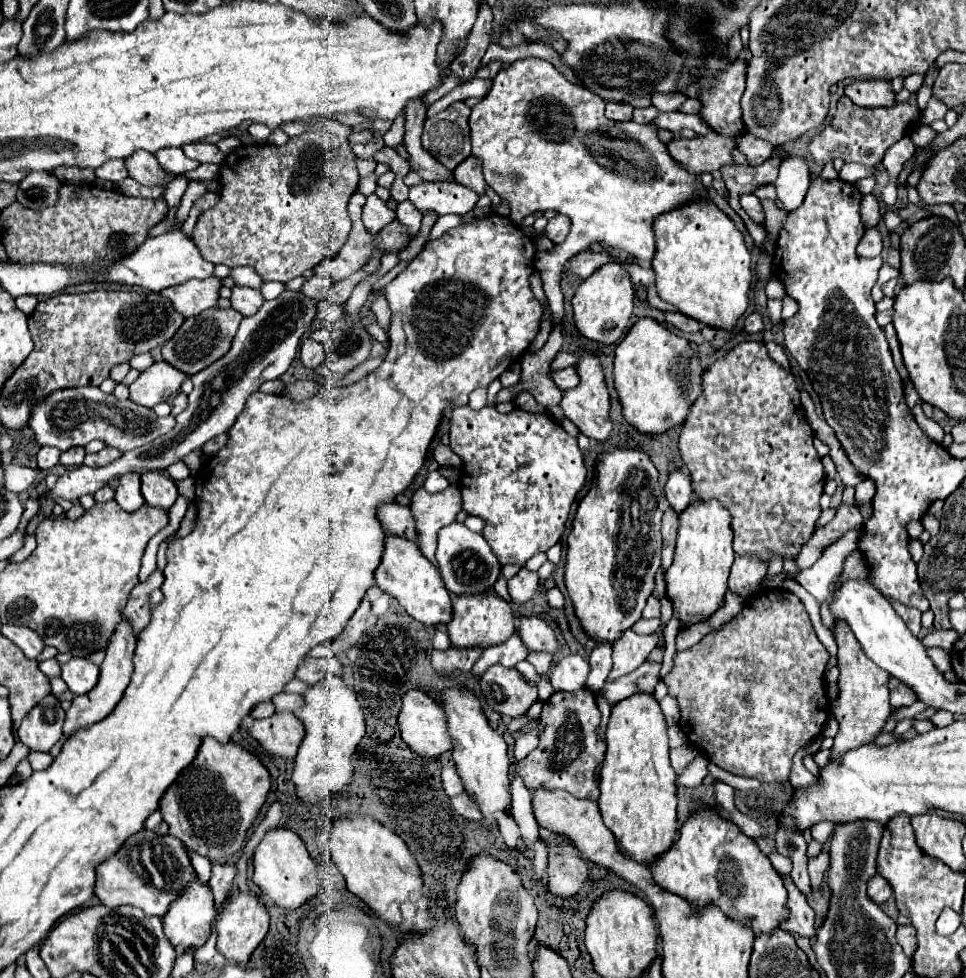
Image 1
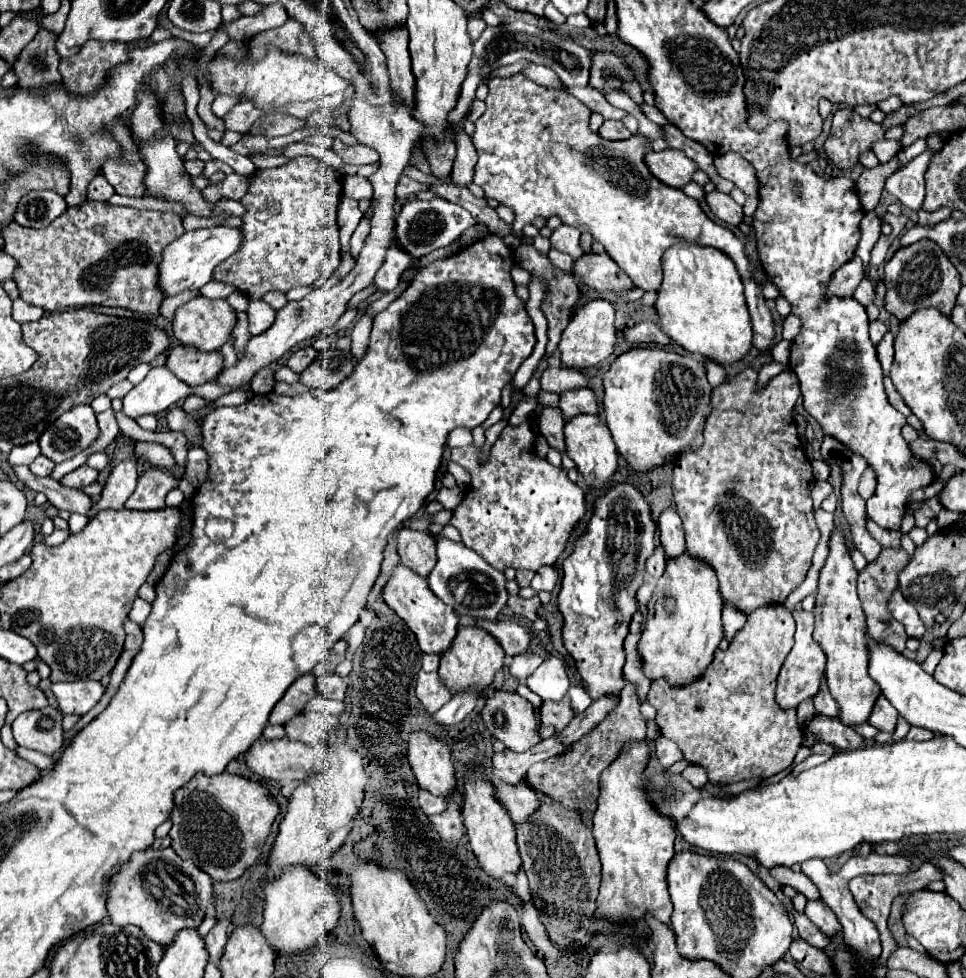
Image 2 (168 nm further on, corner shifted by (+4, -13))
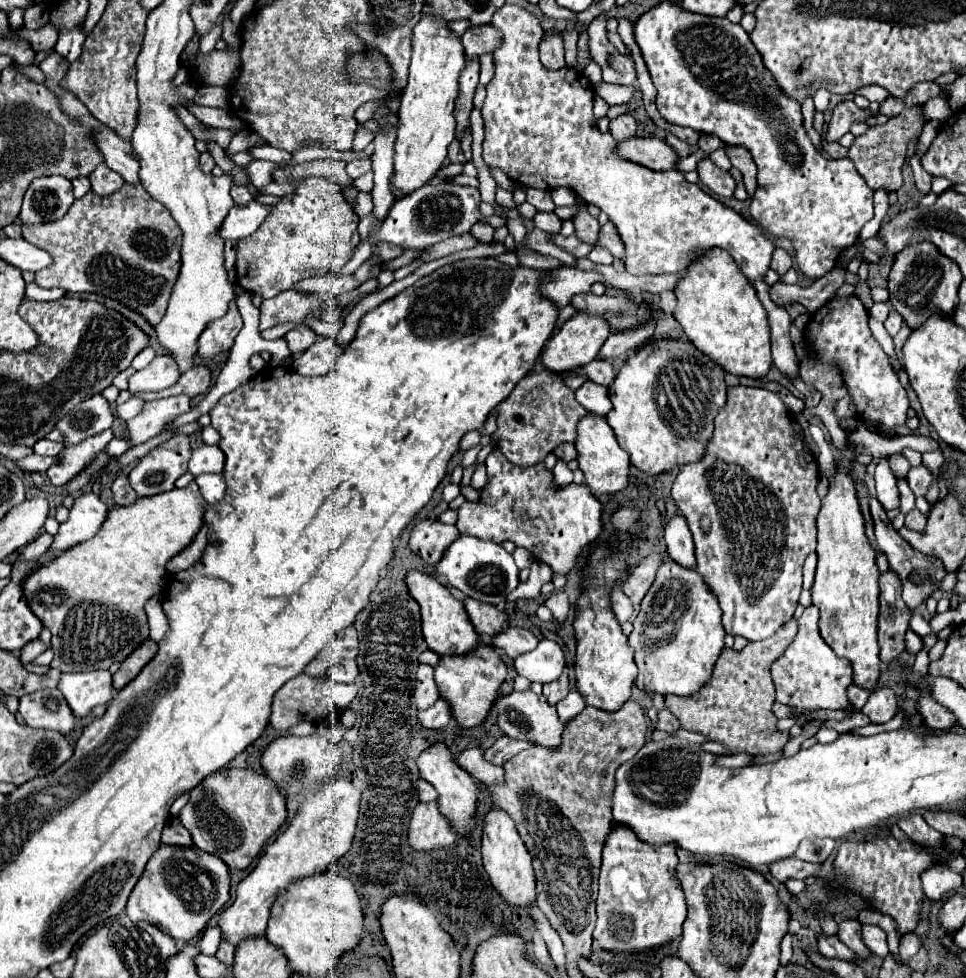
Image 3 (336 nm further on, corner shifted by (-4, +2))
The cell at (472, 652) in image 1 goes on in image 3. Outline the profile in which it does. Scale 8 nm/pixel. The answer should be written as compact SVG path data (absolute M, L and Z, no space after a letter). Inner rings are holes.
M419 665L417 669L417 683L415 683L415 701L419 709L431 707L441 697L439 687L433 679L433 667L431 665Z

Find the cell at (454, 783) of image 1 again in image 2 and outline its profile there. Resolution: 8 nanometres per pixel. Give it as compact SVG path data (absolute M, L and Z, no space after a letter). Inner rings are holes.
M421 790L421 792L419 792L419 808L423 808L423 812L425 812L427 816L431 816L431 814L443 812L443 810L447 808L447 802L445 802L443 798L439 798L439 796L433 796L433 794Z

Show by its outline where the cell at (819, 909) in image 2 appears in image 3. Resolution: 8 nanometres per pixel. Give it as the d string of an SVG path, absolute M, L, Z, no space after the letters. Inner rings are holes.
M845 917L843 921L839 921L839 931L837 931L837 937L851 949L855 951L859 957L867 959L869 957L869 951L865 949L865 945L861 943L861 923L853 917Z

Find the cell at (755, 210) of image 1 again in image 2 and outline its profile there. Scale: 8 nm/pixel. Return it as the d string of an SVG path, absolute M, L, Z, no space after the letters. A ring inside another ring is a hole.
M715 190L715 192L711 192L711 194L705 194L705 202L707 202L707 206L711 208L711 212L713 212L717 218L721 218L723 222L727 222L727 224L737 226L737 224L743 220L743 210L741 210L741 206L735 204L735 200L733 200L729 194L725 194L725 192Z

